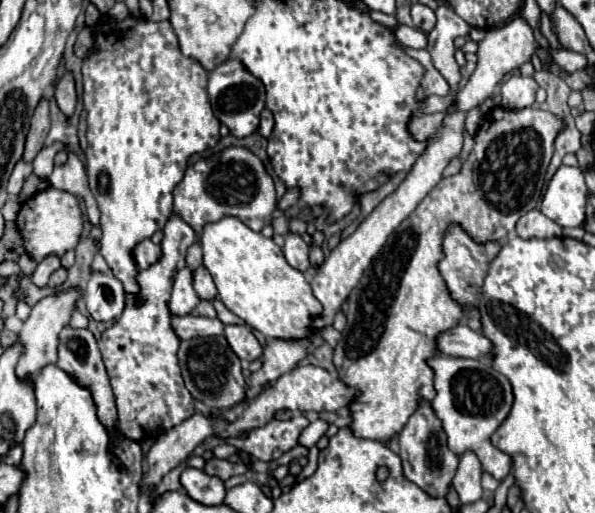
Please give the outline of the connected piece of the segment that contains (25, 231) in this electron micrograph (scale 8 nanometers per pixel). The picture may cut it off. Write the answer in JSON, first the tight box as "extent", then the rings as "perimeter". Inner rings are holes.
{"extent":[17,187,83,263],"perimeter":[[[47,187],[23,203],[17,217],[17,225],[27,255],[41,263],[49,255],[63,257],[67,251],[75,251],[83,231],[83,213],[79,209],[79,201],[75,195],[59,191],[55,187]]]}

